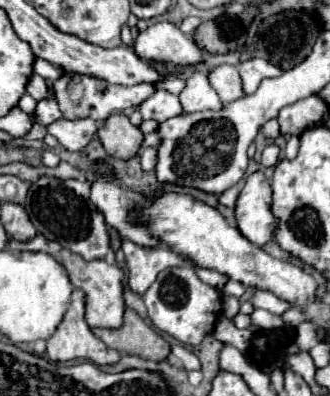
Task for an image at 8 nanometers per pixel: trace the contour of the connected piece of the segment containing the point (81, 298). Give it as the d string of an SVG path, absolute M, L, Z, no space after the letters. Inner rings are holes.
M75 289L71 293L69 309L59 323L57 331L47 339L47 357L51 361L71 361L71 359L89 359L95 365L111 365L119 361L121 353L109 349L101 339L93 335L89 325L83 319L85 295Z

